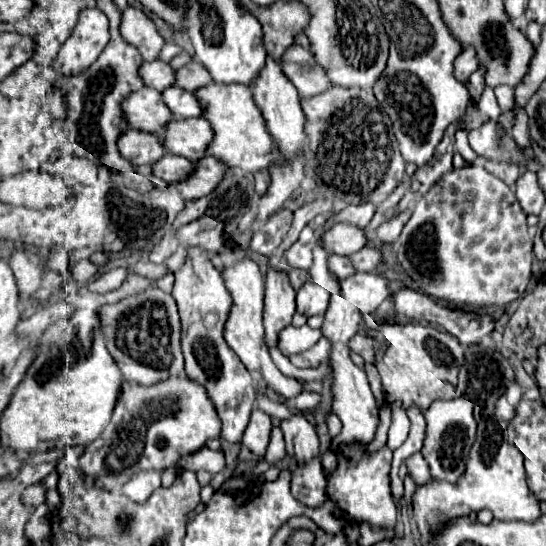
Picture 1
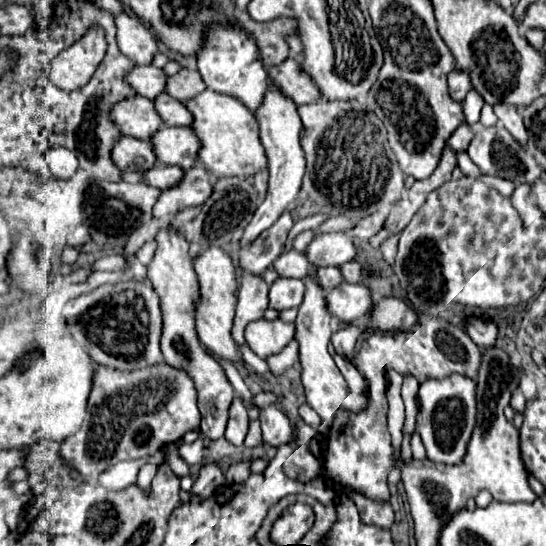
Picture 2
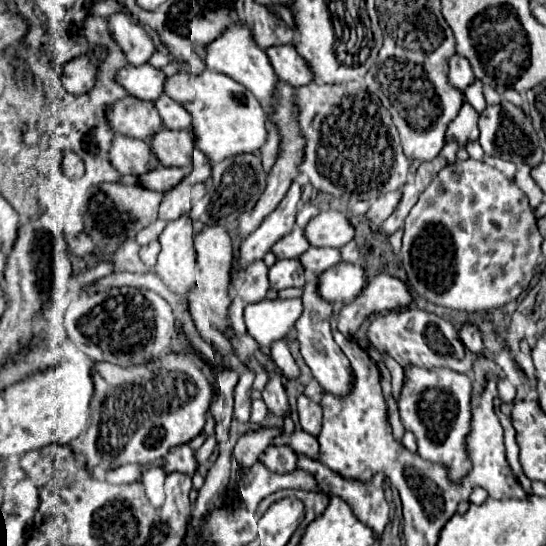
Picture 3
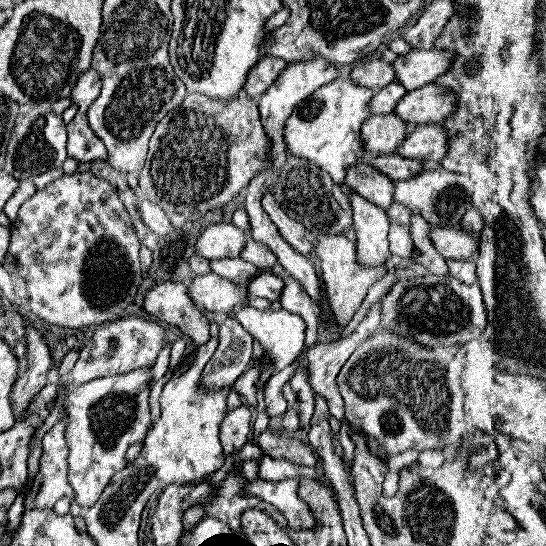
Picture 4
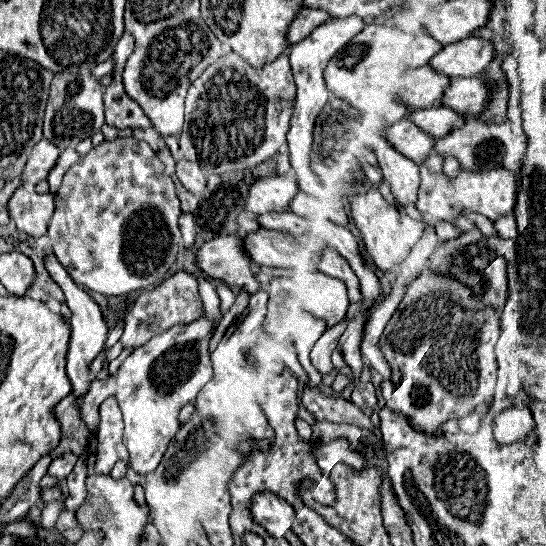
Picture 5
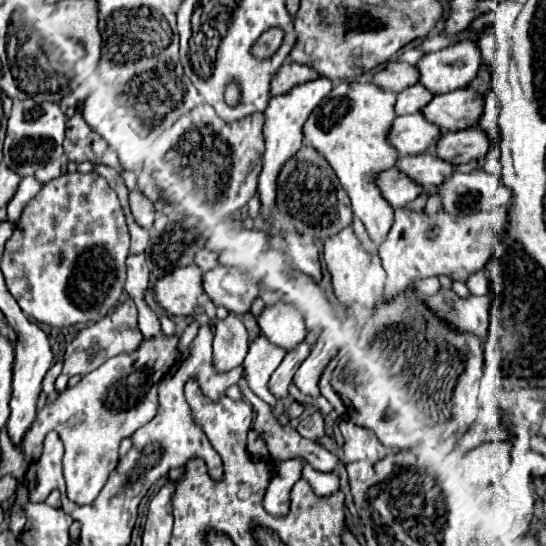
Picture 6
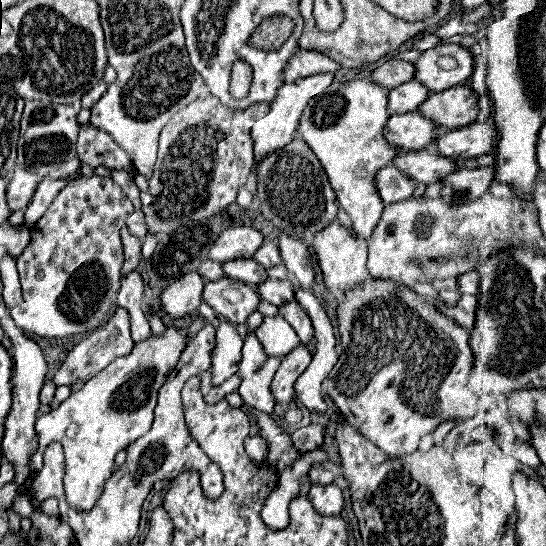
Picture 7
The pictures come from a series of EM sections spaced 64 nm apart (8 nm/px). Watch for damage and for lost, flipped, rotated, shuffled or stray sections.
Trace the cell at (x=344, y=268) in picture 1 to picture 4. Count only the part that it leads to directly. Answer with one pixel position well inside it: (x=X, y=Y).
(x=239, y=272)

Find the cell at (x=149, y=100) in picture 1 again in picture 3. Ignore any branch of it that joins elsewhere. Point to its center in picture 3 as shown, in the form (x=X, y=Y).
(x=130, y=117)

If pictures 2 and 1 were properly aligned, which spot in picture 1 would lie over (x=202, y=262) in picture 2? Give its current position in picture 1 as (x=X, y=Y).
(x=222, y=267)

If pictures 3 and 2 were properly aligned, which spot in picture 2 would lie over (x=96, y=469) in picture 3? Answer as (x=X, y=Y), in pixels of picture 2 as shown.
(x=86, y=466)

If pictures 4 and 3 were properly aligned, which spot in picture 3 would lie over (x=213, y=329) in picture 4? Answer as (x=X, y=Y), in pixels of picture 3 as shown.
(x=331, y=318)

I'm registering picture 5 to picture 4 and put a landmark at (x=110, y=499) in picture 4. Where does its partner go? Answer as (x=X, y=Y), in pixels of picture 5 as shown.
(x=169, y=460)

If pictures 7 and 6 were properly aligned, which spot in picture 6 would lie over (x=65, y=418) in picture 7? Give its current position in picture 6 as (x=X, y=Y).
(x=68, y=408)

